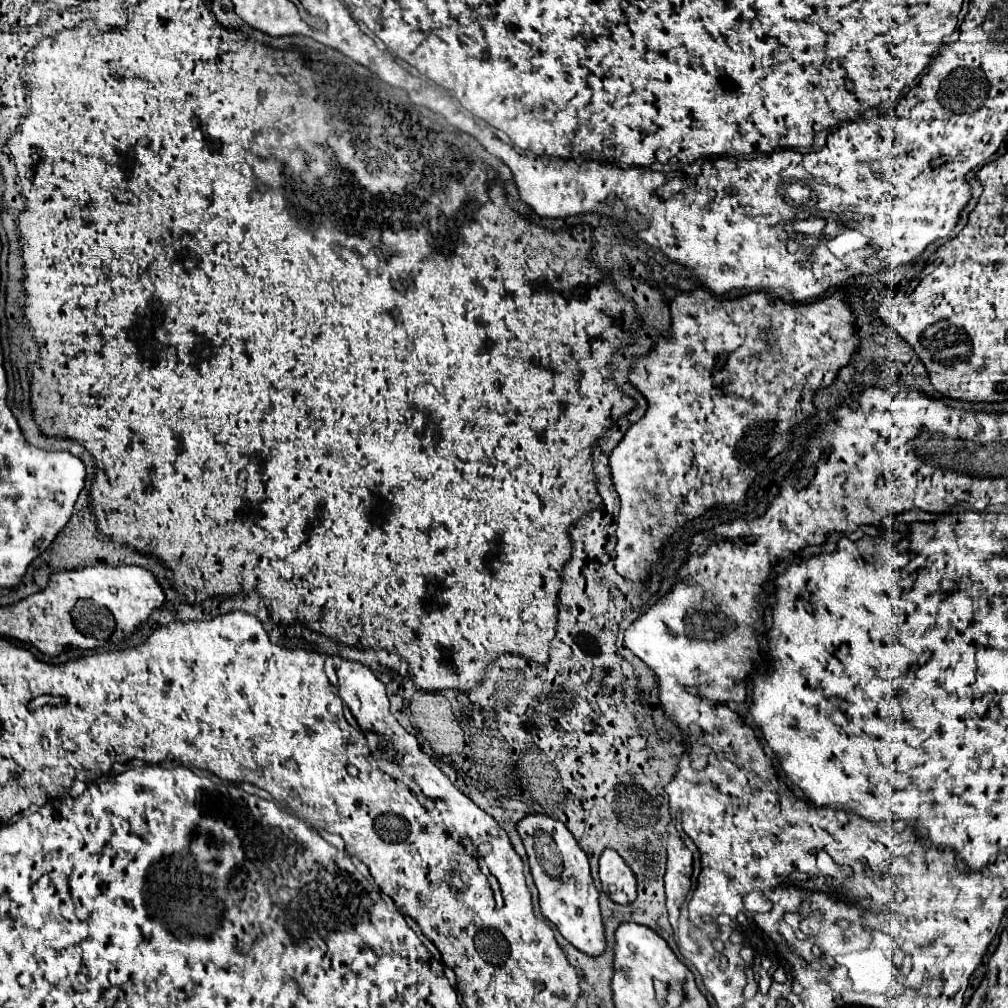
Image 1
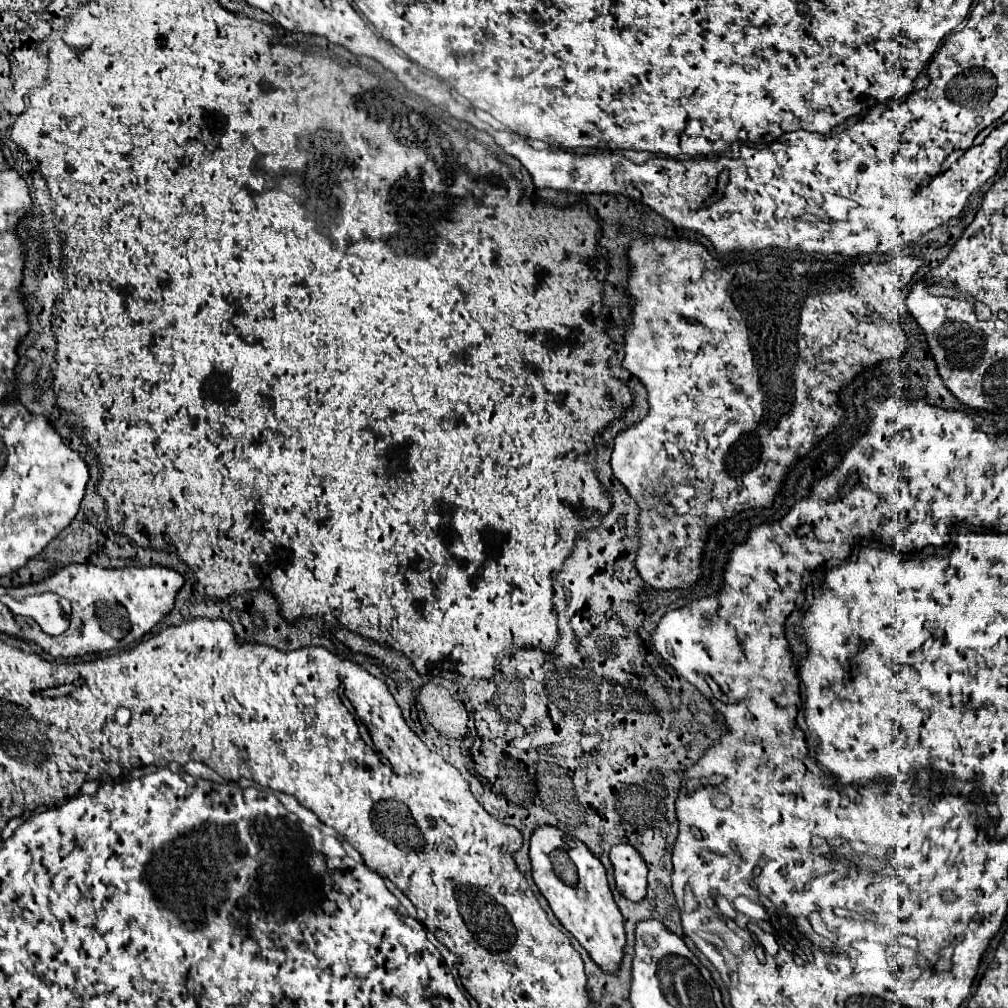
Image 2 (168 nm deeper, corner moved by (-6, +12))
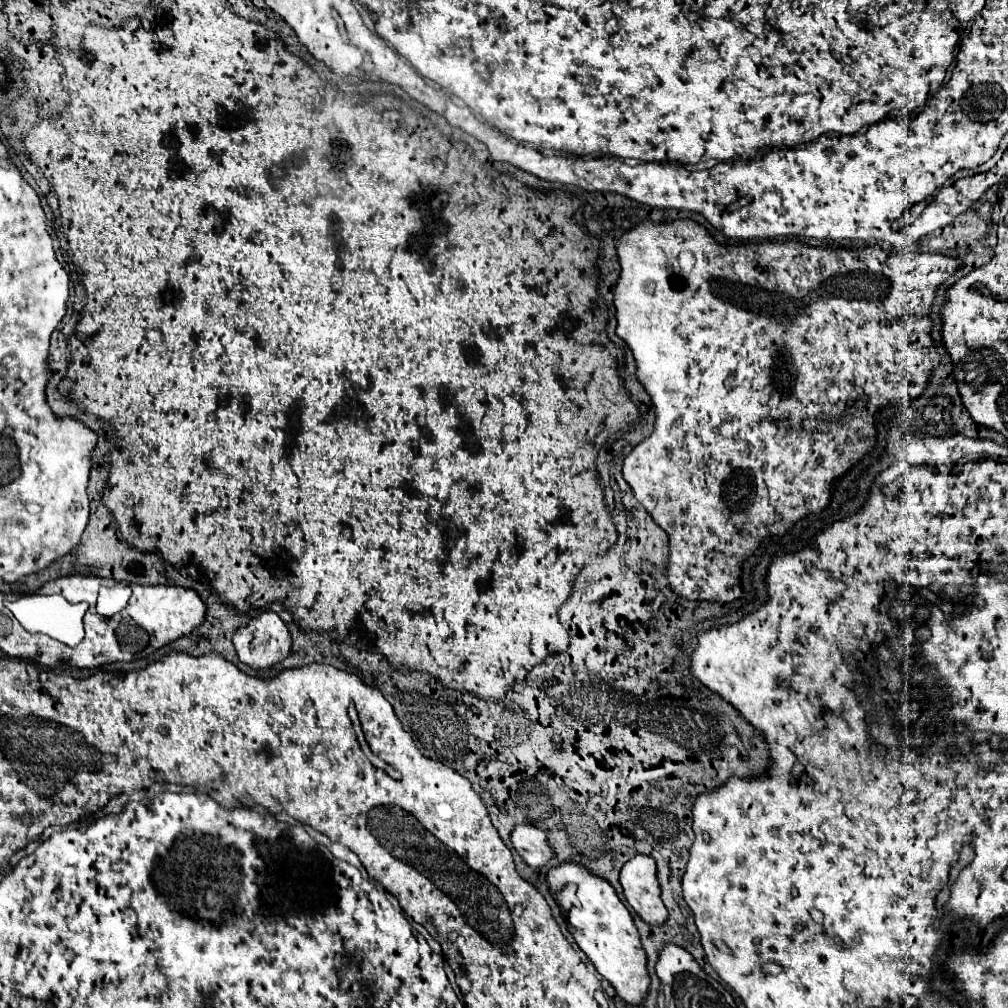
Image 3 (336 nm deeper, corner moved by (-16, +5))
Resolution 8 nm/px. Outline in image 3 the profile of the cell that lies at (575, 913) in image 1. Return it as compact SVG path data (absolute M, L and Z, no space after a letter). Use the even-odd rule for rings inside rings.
M564 861L556 867L552 867L546 875L546 883L550 887L550 893L554 895L560 887L566 883L574 883L578 907L572 907L566 913L568 931L572 933L578 947L586 953L586 957L592 961L596 971L610 981L610 985L616 989L616 993L632 1005L638 1005L644 1001L644 995L648 991L650 979L646 971L646 955L638 937L638 931L634 927L630 911L624 907L624 903L618 899L614 887L604 879L588 871L588 867L576 863L576 861Z

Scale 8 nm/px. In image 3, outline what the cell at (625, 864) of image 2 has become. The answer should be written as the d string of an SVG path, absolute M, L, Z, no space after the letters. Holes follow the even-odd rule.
M640 853L634 855L620 871L620 885L624 889L626 901L646 923L664 923L664 917L668 917L668 913L660 899L656 863L652 857Z

